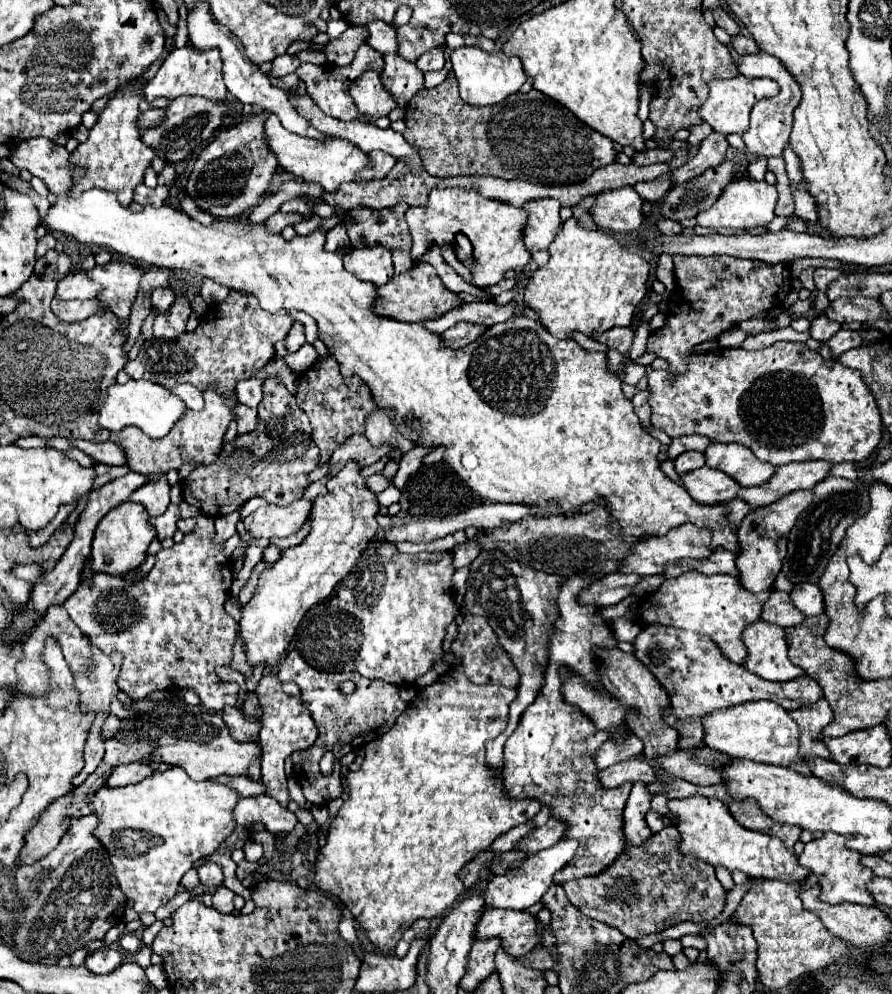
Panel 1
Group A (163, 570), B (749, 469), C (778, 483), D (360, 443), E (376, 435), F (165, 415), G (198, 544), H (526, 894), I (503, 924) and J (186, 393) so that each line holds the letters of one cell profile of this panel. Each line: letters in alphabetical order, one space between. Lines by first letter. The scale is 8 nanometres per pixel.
A G
B
C
D
E
F
H
I
J

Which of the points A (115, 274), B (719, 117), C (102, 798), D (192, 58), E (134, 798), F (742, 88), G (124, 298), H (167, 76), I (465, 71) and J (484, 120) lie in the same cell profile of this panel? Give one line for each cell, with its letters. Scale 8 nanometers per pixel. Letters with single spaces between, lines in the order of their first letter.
A G
B F
C E
D H
I
J

